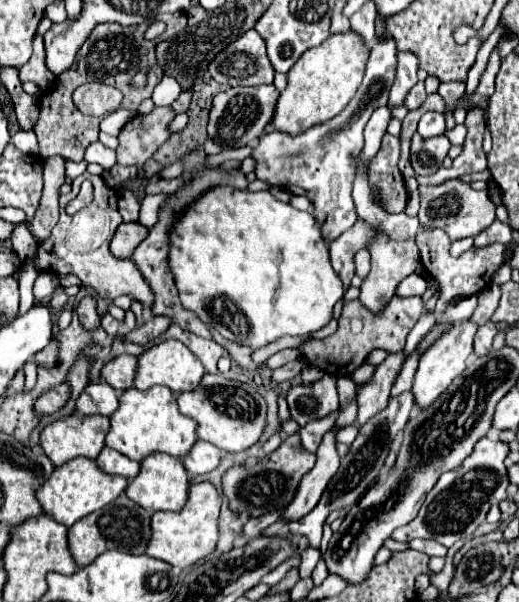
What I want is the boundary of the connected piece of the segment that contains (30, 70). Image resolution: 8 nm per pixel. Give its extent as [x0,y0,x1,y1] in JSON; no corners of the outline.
[19,35,55,89]

